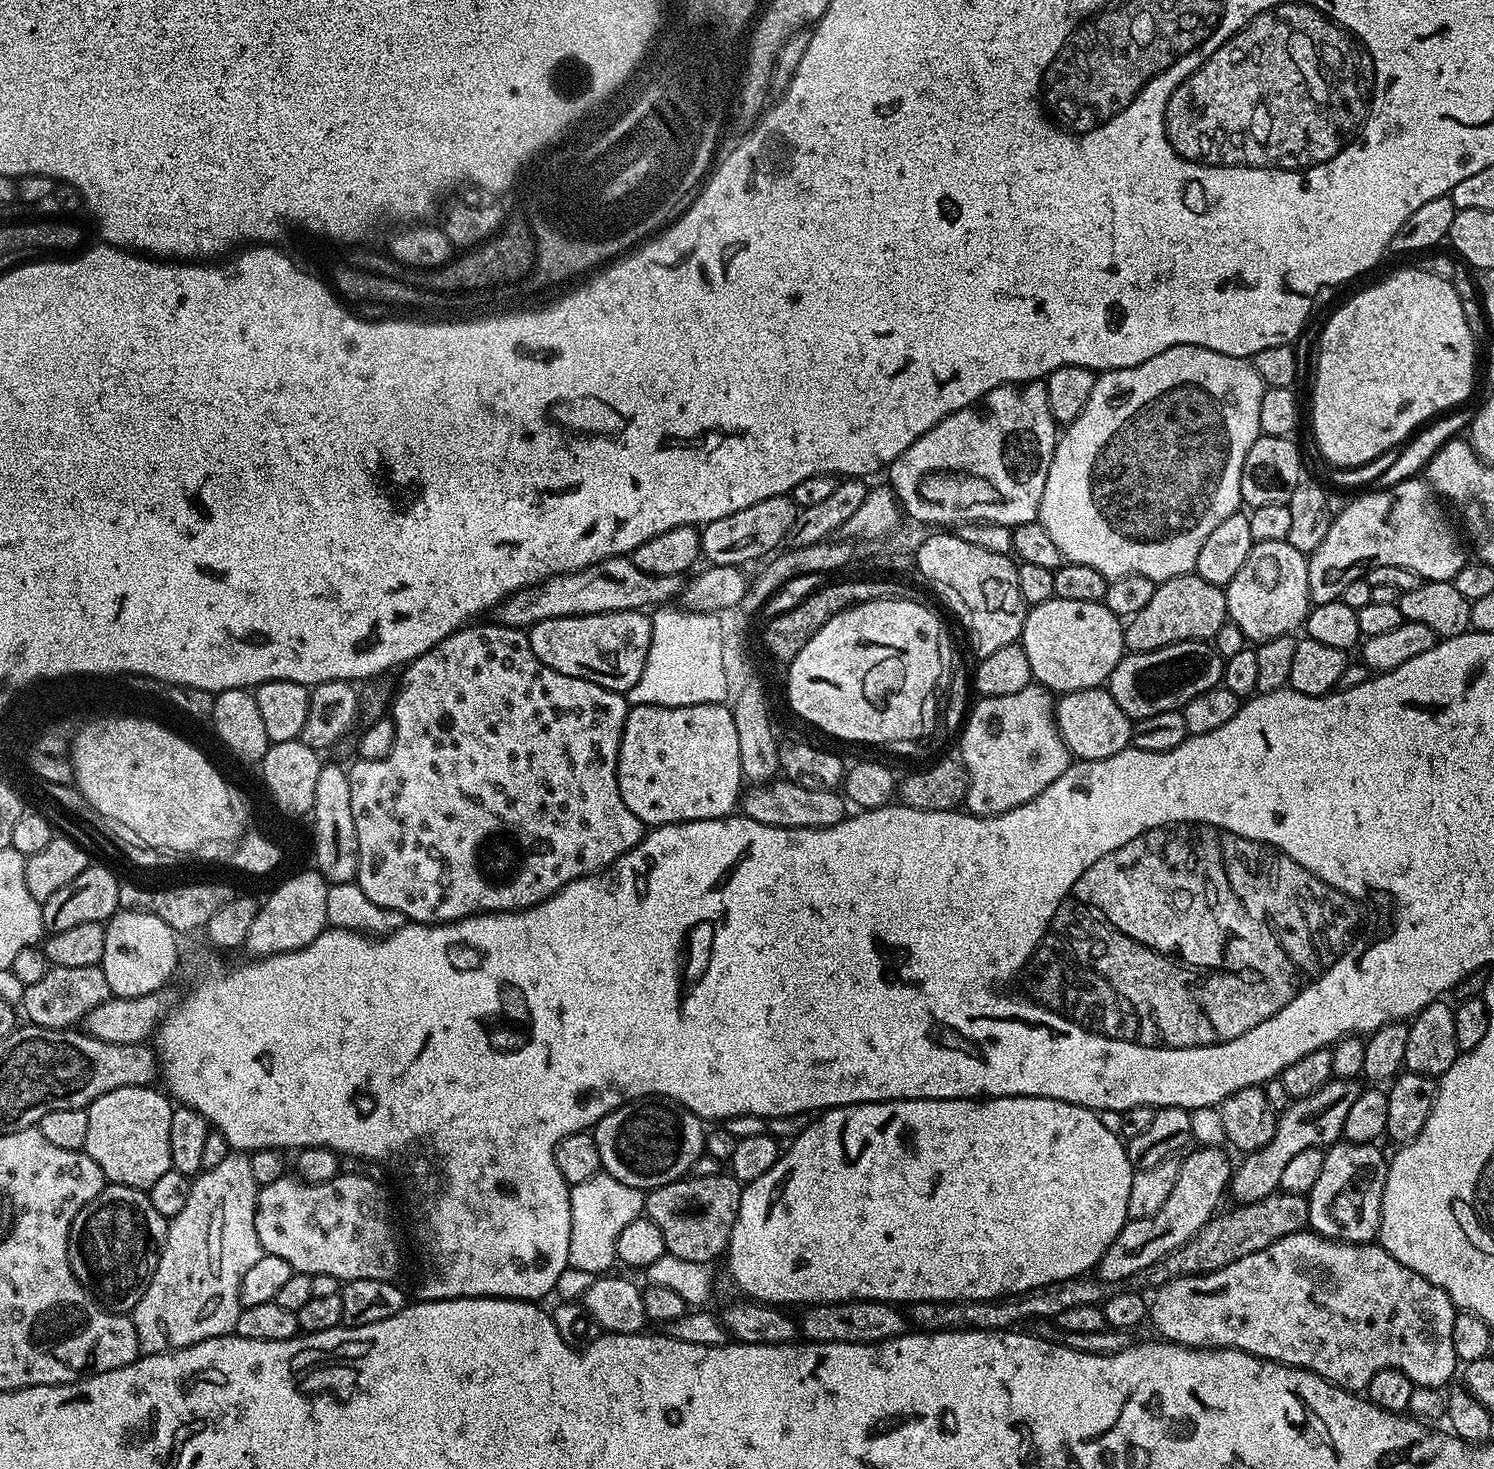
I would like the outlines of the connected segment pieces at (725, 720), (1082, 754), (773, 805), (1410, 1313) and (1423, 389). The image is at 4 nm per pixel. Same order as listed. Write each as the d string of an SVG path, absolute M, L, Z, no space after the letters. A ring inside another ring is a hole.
M727 703L680 705L668 708L665 705L638 705L629 707L628 717L624 723L624 733L620 739L618 750L618 790L622 794L622 802L630 806L630 810L645 826L662 824L685 824L687 820L717 820L723 816L733 815L735 806L742 796L742 777L740 774L740 759L738 758L738 730L734 730L734 718L731 707Z
M1107 687L1065 692L1056 700L1056 725L1076 760L1106 760L1132 743L1132 720Z
M785 778L749 787L742 796L743 815L754 822L775 828L829 828L842 822L846 815L846 800L839 791L830 788L810 790ZM744 804L744 808L743 808Z
M1311 1230L1286 1234L1286 1238L1278 1238L1278 1242L1270 1242L1270 1246L1254 1254L1246 1254L1246 1258L1238 1258L1238 1262L1230 1262L1230 1266L1222 1266L1222 1270L1174 1278L1155 1289L1153 1296L1156 1297L1151 1297L1150 1300L1150 1324L1152 1320L1156 1327L1155 1335L1165 1341L1187 1348L1237 1348L1254 1354L1259 1360L1273 1360L1279 1364L1287 1364L1290 1368L1305 1368L1307 1372L1318 1374L1323 1380L1329 1380L1340 1388L1347 1388L1353 1394L1367 1389L1370 1378L1374 1378L1378 1370L1387 1368L1406 1374L1406 1378L1410 1378L1414 1386L1436 1389L1443 1389L1444 1383L1458 1372L1458 1361L1454 1354L1454 1318L1458 1308L1452 1297L1444 1293L1441 1285L1422 1278L1422 1274L1414 1274L1413 1268L1406 1266L1403 1260L1397 1260L1387 1247L1376 1242L1346 1244L1343 1240L1327 1240L1325 1236Z
M1404 268L1393 276L1385 278L1381 284L1352 296L1325 324L1319 329L1318 351L1314 356L1314 374L1316 381L1312 384L1312 432L1320 443L1320 452L1332 464L1340 468L1356 468L1359 464L1368 464L1379 458L1383 452L1392 447L1403 445L1421 426L1427 425L1433 418L1463 405L1468 395L1473 395L1470 386L1472 376L1472 340L1470 329L1464 328L1464 315L1460 313L1460 304L1456 304L1456 295L1452 296L1452 288L1443 284L1441 276L1427 270L1420 272L1416 268Z

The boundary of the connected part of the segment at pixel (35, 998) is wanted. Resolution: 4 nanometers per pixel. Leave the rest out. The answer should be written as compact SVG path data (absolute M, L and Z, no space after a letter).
M52 966L37 978L33 984L29 983L24 990L24 998L22 1001L22 1012L26 1017L27 1023L37 1024L43 1028L62 1028L71 1029L73 1026L79 1025L86 1018L86 1014L90 1014L96 1006L102 1006L102 1002L106 1002L112 996L110 986L106 986L106 974L98 966L62 966L61 968Z

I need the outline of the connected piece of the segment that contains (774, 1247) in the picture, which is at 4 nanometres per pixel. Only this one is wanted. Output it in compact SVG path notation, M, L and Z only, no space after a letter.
M993 1096L991 1098L973 1098L970 1100L884 1100L881 1104L847 1104L841 1108L829 1108L817 1115L809 1123L802 1134L798 1134L781 1151L778 1162L762 1174L754 1182L743 1185L740 1193L740 1205L738 1206L738 1218L734 1222L734 1230L728 1239L726 1249L726 1261L728 1260L728 1272L736 1283L736 1288L745 1297L759 1300L761 1304L774 1304L777 1306L789 1306L788 1304L800 1304L799 1306L811 1306L814 1304L841 1304L843 1300L882 1300L886 1304L907 1306L926 1302L927 1300L997 1300L999 1296L1013 1296L1022 1294L1028 1288L1037 1288L1050 1282L1062 1282L1071 1276L1078 1276L1095 1269L1100 1263L1102 1254L1118 1238L1120 1229L1118 1225L1126 1224L1128 1218L1128 1203L1130 1202L1130 1182L1132 1181L1133 1166L1128 1157L1128 1149L1125 1141L1119 1135L1110 1133L1102 1126L1097 1113L1091 1108L1074 1106L1070 1102L1062 1102L1054 1098L1038 1098L1037 1096Z

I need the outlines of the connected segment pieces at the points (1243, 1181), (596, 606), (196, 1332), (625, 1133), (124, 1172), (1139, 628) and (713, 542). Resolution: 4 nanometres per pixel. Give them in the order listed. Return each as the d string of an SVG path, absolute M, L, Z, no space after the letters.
M1333 1078L1314 1094L1293 1099L1288 1107L1279 1113L1274 1138L1270 1138L1270 1142L1266 1142L1266 1146L1256 1152L1247 1153L1241 1159L1244 1161L1235 1165L1230 1181L1231 1195L1236 1195L1237 1201L1243 1204L1265 1200L1280 1188L1286 1166L1297 1154L1302 1154L1302 1150L1324 1150L1337 1143L1344 1135L1346 1114L1354 1107L1360 1091L1361 1085L1356 1080Z
M615 556L577 572L551 576L540 584L516 592L499 605L498 620L510 628L524 630L546 618L655 610L671 605L675 601L672 599L675 596L677 599L683 593L685 583L685 577L681 574L646 574L638 570L628 556Z
M229 1154L219 1166L203 1169L192 1180L190 1199L177 1216L171 1217L152 1281L130 1313L145 1353L171 1352L174 1348L235 1333L241 1309L240 1283L246 1270L266 1254L258 1242L258 1230L254 1230L257 1191L254 1170L250 1170L248 1156L244 1154Z
M645 1098L630 1100L621 1108L616 1108L610 1114L606 1114L596 1123L594 1135L598 1142L600 1167L607 1175L613 1176L618 1182L631 1188L651 1190L658 1186L666 1186L675 1180L683 1180L693 1171L700 1156L705 1155L705 1131L705 1121L677 1100Z
M122 1086L94 1098L94 1102L87 1107L88 1126L83 1151L94 1158L94 1162L98 1162L105 1181L147 1190L154 1186L154 1182L158 1182L158 1178L162 1178L162 1174L173 1168L170 1154L170 1118L173 1107L173 1101L156 1086Z
M1189 574L1157 583L1154 598L1124 624L1124 646L1128 652L1153 652L1187 640L1211 641L1228 620L1224 588Z
M785 494L766 498L762 502L754 502L754 506L738 510L738 514L730 514L726 518L718 518L703 525L700 534L700 551L703 559L705 561L708 559L709 565L744 566L747 565L747 560L756 560L759 556L767 557L775 553L784 544L786 530L794 526L797 511L798 507L791 495Z

